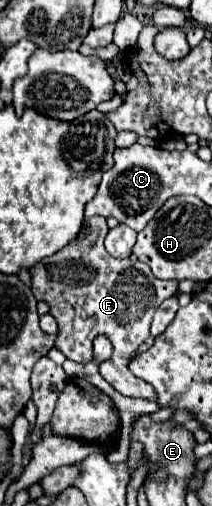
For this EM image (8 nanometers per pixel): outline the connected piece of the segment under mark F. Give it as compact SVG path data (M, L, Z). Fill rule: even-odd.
M94 216L90 222L92 234L82 242L72 242L52 256L52 260L40 260L32 274L32 292L36 300L50 304L50 314L58 320L58 336L54 346L74 362L92 360L92 340L104 334L114 344L114 354L110 360L100 362L102 378L124 396L156 400L154 388L132 376L128 372L128 362L132 352L136 352L150 336L150 322L162 300L170 298L178 290L176 280L158 280L152 276L150 268L134 260L118 260L108 256L104 248L104 236L108 234L108 224L104 216Z

